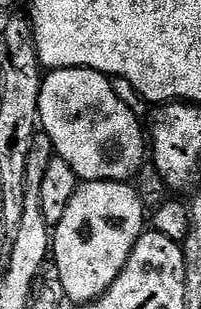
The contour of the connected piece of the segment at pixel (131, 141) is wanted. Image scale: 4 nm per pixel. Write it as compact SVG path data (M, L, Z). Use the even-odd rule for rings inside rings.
M56 68L42 77L39 98L41 132L51 139L54 155L68 163L80 181L130 181L143 164L145 128L115 93L110 79L92 68Z

